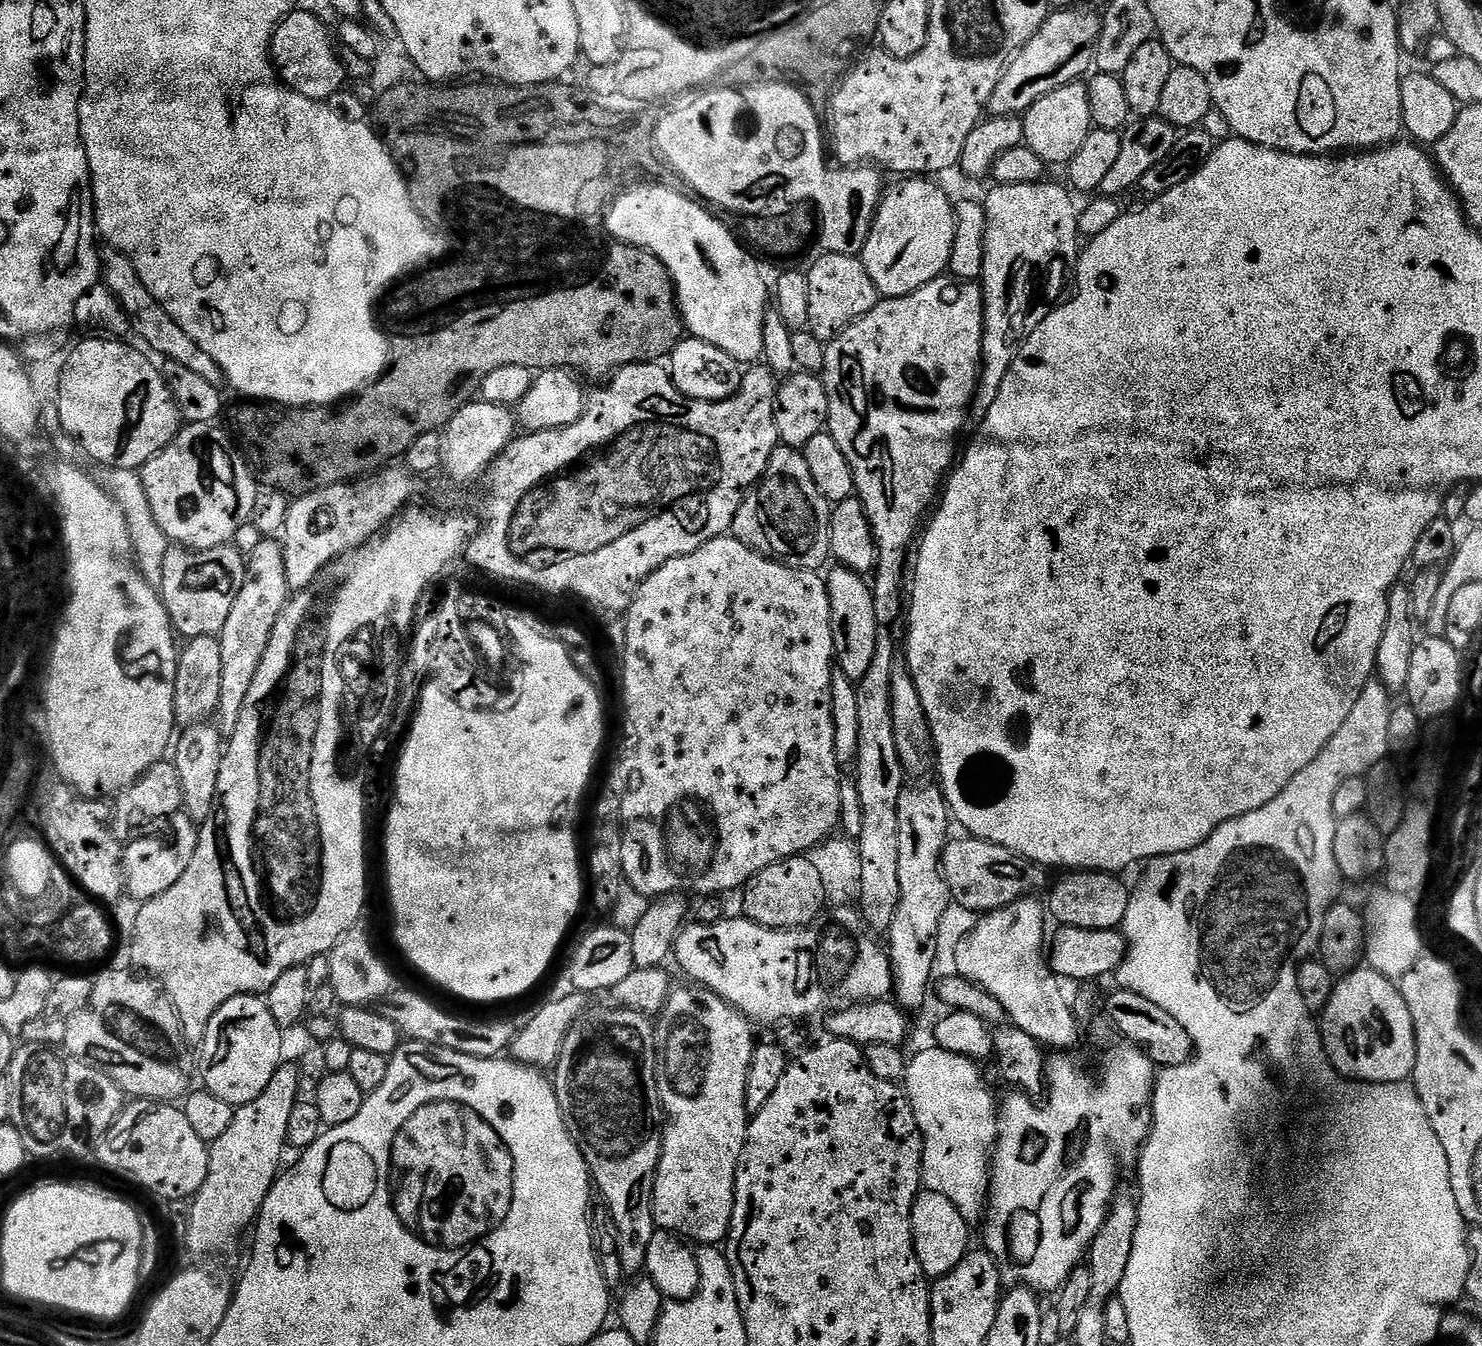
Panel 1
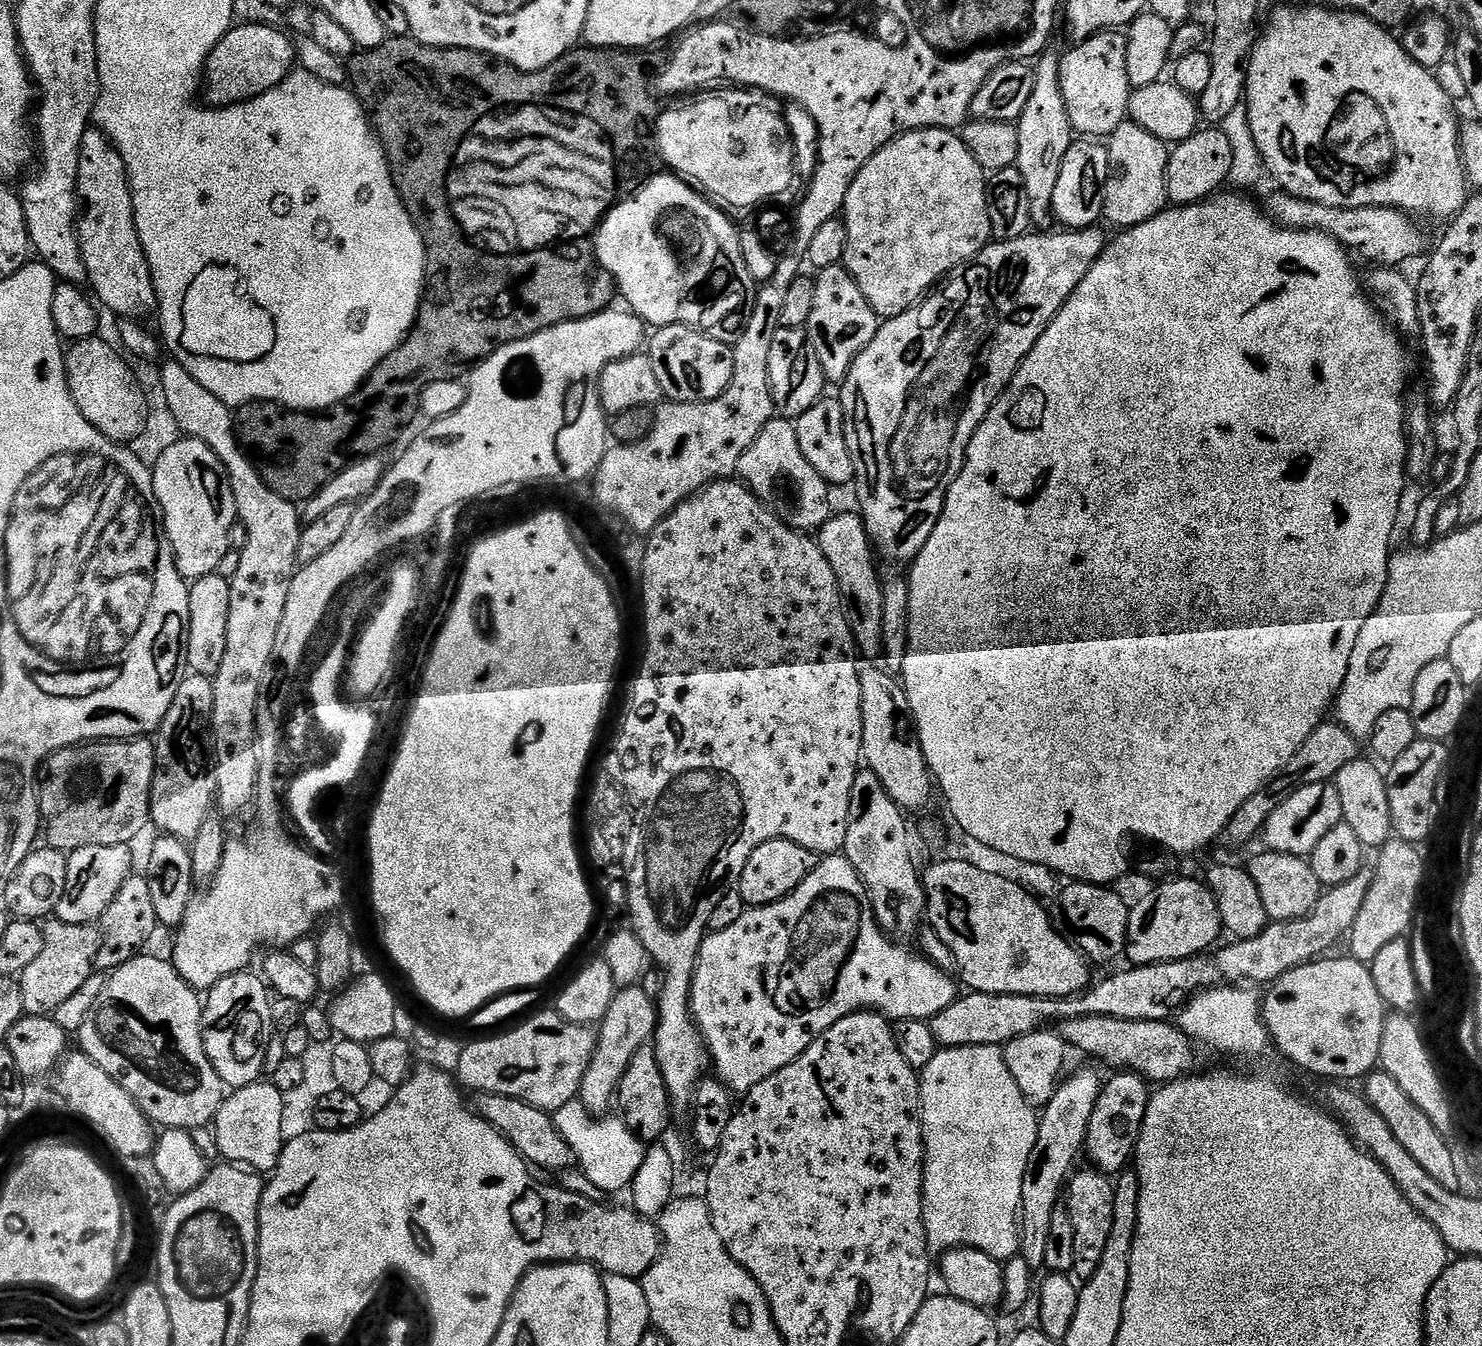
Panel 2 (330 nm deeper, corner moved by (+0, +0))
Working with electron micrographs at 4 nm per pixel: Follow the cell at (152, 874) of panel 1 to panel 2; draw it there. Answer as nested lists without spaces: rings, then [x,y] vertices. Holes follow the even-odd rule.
[[[91,844],[67,853],[66,890],[56,907],[55,919],[62,924],[95,925],[103,916],[106,906],[114,902],[118,890],[122,890],[122,882],[126,882],[126,878],[133,875],[132,850],[126,844],[114,846]]]

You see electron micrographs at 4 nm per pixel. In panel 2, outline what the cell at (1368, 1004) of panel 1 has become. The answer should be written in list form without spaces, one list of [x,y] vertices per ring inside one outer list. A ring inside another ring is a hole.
[[[1344,956],[1337,960],[1321,958],[1310,964],[1299,964],[1275,981],[1267,989],[1268,997],[1265,995],[1262,1000],[1264,1025],[1274,1048],[1302,1071],[1332,1080],[1328,1082],[1356,1082],[1352,1080],[1367,1077],[1379,1065],[1379,1047],[1386,1019],[1386,1005],[1382,994],[1378,994],[1378,986],[1374,986],[1371,967]]]

